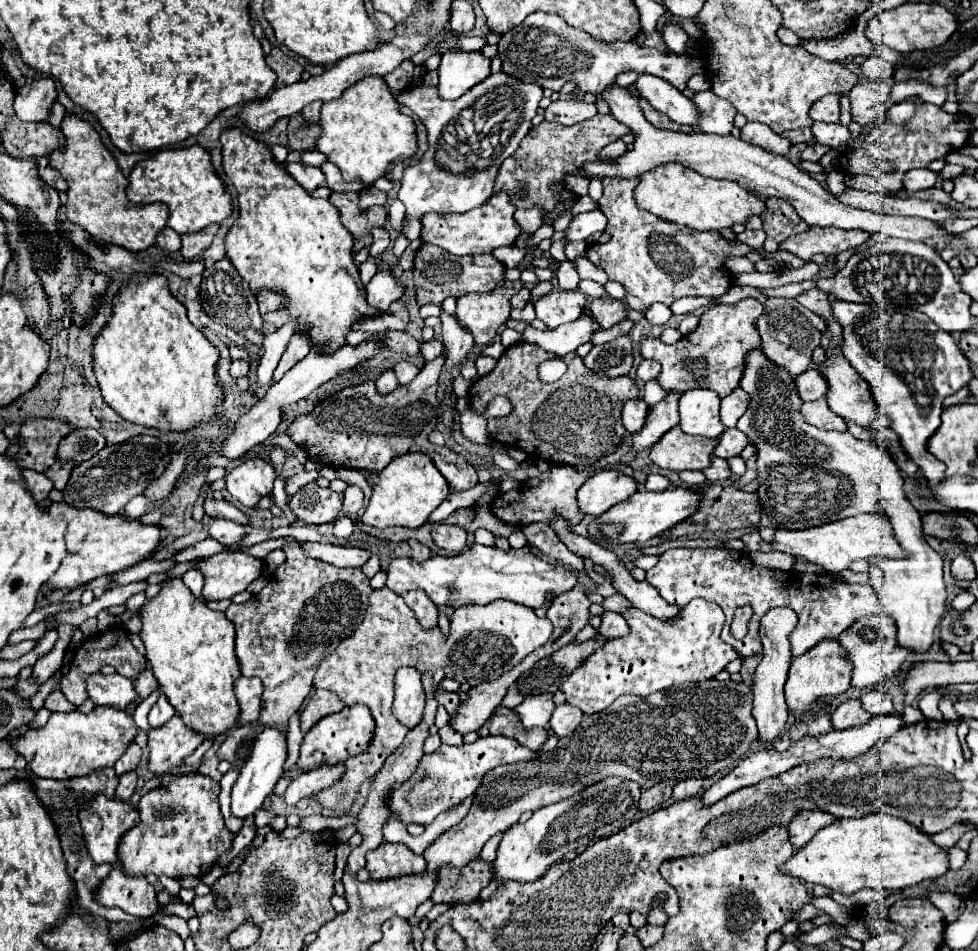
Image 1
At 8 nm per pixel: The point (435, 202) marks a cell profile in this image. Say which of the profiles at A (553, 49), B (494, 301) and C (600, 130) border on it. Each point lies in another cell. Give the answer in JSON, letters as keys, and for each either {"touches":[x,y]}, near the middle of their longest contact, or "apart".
{"A":{"touches":[520,80]},"B":"apart","C":{"touches":[508,157]}}

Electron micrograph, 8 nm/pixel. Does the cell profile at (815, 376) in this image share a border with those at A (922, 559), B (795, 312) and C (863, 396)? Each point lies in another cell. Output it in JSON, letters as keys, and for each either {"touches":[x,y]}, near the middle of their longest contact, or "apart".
{"A":{"touches":[797,390]},"B":{"touches":[803,371]},"C":{"touches":[826,382]}}

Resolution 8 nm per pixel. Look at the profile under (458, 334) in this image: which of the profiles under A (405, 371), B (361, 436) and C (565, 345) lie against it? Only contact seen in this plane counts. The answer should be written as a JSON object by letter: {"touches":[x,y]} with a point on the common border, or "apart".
{"A":"apart","B":{"touches":[444,361]},"C":"apart"}

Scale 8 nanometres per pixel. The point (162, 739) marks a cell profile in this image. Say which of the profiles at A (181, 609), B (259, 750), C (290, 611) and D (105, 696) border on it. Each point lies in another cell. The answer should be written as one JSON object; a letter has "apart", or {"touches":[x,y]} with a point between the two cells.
{"A":{"touches":[186,725]},"B":"apart","C":"apart","D":"apart"}

